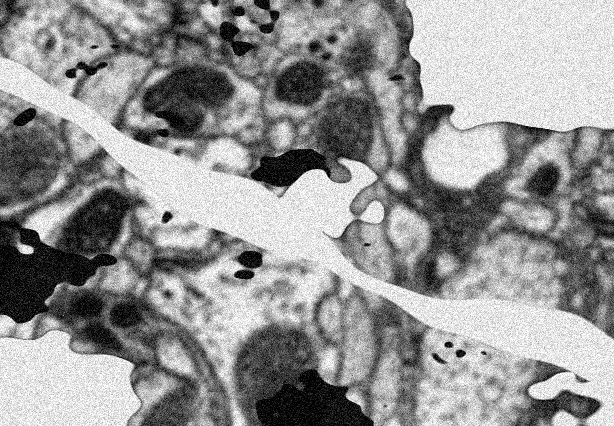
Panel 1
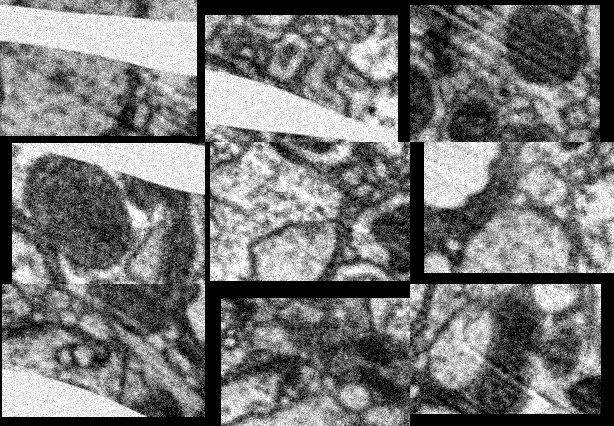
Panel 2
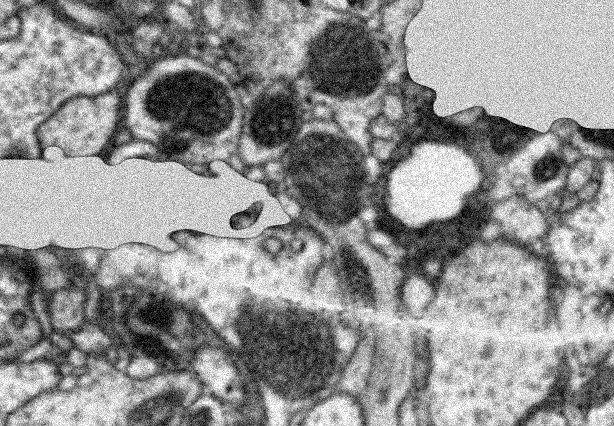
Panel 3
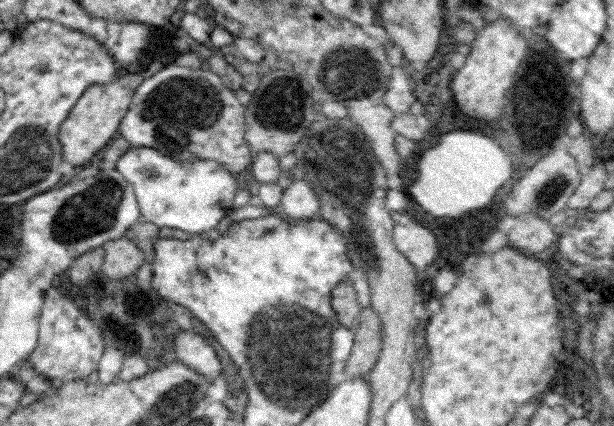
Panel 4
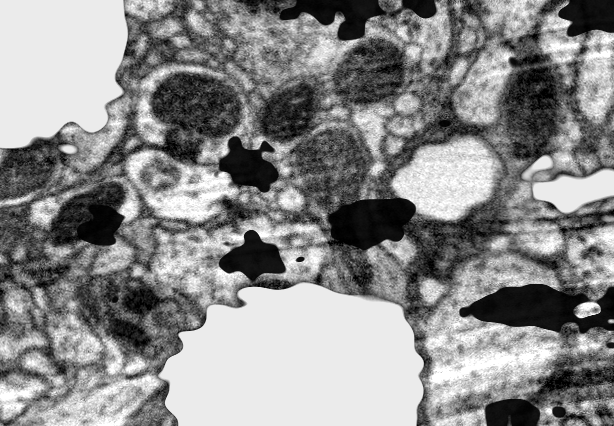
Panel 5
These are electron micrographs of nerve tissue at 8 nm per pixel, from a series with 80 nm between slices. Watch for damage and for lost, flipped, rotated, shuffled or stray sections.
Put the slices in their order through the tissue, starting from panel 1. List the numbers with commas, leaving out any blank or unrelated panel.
1, 4, 5, 3, 2

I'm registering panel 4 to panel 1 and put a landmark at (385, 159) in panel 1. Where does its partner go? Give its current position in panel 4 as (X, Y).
(383, 182)

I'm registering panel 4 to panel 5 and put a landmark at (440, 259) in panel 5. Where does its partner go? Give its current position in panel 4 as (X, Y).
(450, 256)

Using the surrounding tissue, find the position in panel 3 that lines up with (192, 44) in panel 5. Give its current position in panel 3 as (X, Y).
(183, 42)

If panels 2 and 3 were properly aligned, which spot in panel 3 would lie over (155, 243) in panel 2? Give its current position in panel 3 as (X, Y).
(360, 363)

